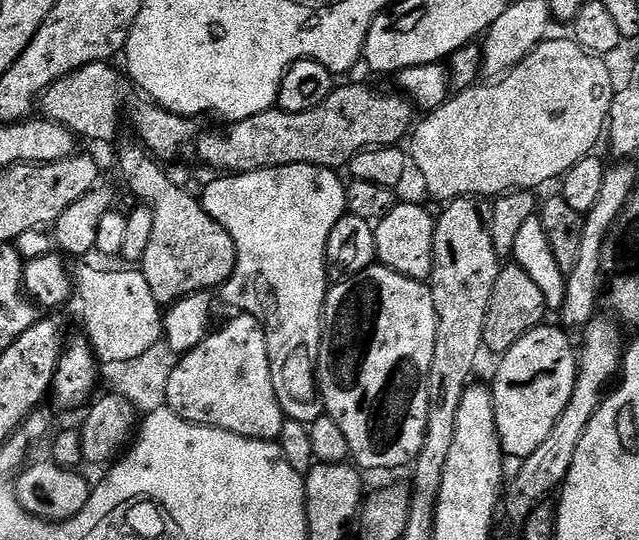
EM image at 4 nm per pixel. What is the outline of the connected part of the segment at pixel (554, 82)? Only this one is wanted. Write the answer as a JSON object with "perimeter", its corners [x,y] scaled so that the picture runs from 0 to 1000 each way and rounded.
{"perimeter":[[[858,69],[848,80],[840,81],[834,98],[828,98],[828,106],[822,106],[822,113],[815,113],[792,139],[776,144],[773,150],[751,152],[748,157],[736,161],[732,169],[707,174],[696,194],[690,194],[682,206],[664,211],[648,230],[646,248],[640,257],[640,267],[643,265],[640,294],[648,315],[649,309],[656,315],[656,324],[662,330],[670,357],[681,369],[693,369],[692,372],[757,365],[756,361],[779,365],[808,350],[839,350],[837,346],[859,337],[861,331],[873,333],[886,317],[897,313],[897,306],[903,306],[903,298],[909,298],[917,287],[926,285],[933,278],[931,270],[936,269],[937,257],[941,265],[947,250],[953,202],[966,167],[966,154],[956,148],[956,131],[944,117],[948,115],[939,104],[923,102],[911,83],[900,78],[898,70],[867,72],[867,69]]]}

